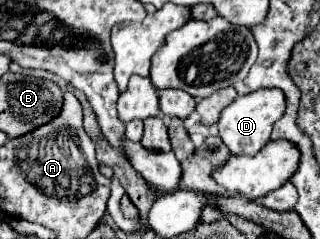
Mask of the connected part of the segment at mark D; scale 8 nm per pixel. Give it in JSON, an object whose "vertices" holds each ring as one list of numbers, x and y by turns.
{"vertices":[[262,88,246,96,238,96,230,106,222,110,222,116,218,120,220,138,230,148,230,152,236,156,258,154,268,144,272,126,276,124,276,120,284,116,284,110,286,110,286,96,278,88]]}

